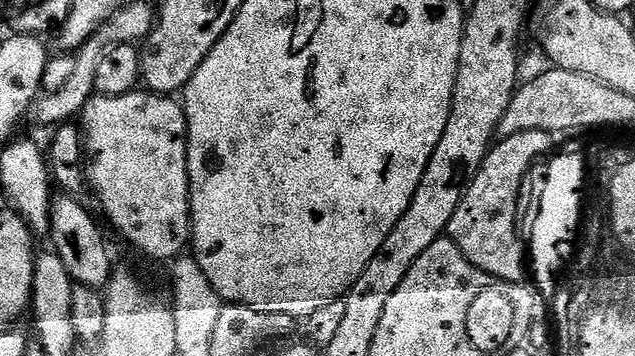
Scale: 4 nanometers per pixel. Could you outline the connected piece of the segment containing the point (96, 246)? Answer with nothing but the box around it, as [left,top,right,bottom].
[48,194,110,289]

